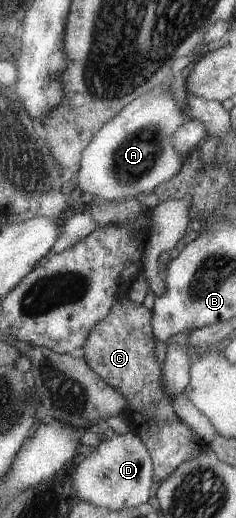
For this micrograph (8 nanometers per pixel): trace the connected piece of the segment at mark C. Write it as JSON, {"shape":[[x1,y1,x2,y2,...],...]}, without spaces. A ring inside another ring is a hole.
{"shape":[[123,297,94,325,77,352,101,380,127,399,126,410,121,413,126,415,151,458,153,482,161,484,181,464,203,452,207,445,173,411,173,399,160,383,161,367,153,356,154,340,151,311]]}

